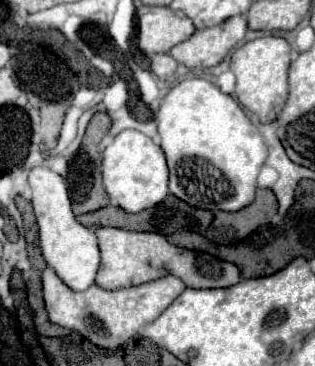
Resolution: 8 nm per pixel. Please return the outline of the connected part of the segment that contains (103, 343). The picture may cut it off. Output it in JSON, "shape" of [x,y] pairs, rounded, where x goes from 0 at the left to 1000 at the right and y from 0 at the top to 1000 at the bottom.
{"shape":[[[168,732],[137,738],[137,809],[156,874],[181,891],[225,896],[251,907],[263,923],[289,929],[314,951],[378,951],[422,913],[435,913],[460,885],[486,880],[511,863],[511,852],[587,792],[587,770],[575,760],[530,749],[524,760],[460,770],[448,781],[384,787],[384,792],[333,792],[308,776],[263,798],[238,798],[175,749]]]}

